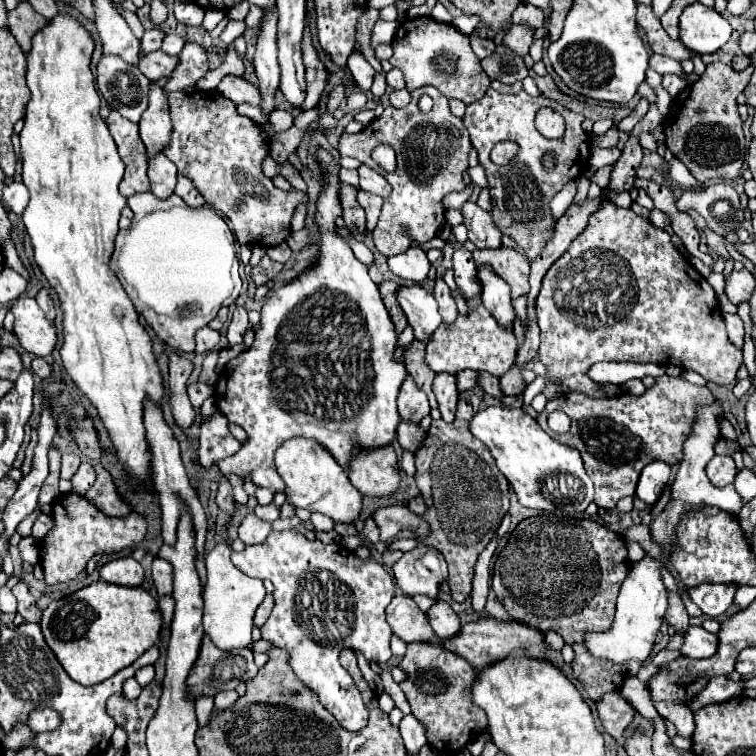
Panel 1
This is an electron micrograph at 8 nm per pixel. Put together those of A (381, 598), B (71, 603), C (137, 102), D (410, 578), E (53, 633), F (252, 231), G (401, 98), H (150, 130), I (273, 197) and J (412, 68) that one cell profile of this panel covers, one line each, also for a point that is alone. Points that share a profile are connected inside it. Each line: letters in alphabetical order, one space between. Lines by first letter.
A
B E
C
D
F I
G
H
J

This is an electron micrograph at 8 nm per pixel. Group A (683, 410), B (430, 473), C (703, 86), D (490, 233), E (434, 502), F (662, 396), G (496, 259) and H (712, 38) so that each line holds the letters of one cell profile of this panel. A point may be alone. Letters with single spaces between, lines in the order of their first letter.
A F
B E
C
D
G
H

